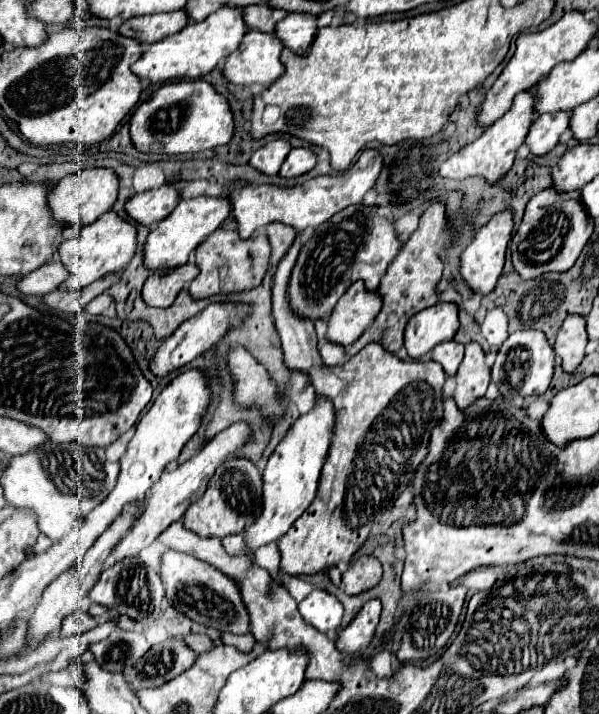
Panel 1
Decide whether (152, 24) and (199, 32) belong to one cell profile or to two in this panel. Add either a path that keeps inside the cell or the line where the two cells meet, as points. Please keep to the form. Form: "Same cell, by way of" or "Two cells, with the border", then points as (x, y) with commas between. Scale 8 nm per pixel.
Two cells, with the border (143, 46), (157, 43), (170, 35), (174, 35), (174, 33), (184, 29), (190, 21)

